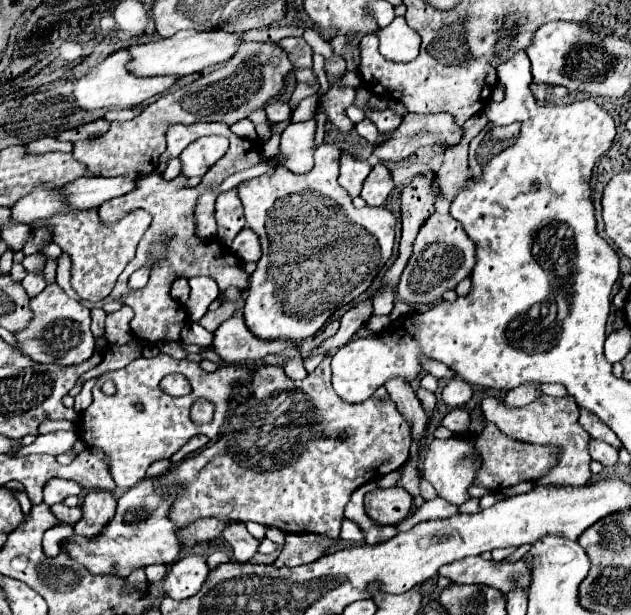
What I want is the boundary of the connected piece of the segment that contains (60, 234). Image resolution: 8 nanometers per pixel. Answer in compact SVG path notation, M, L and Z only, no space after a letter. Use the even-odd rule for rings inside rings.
M92 207L86 211L72 209L68 213L40 219L40 221L30 223L28 227L30 229L32 227L48 227L50 229L50 235L52 235L50 241L60 245L60 249L66 251L72 259L72 279L70 279L72 289L78 293L80 299L98 303L112 293L118 275L134 259L136 245L142 239L144 231L148 229L150 221L152 221L152 215L148 215L144 209L140 209L140 211L126 213L124 219L120 219L116 223L102 225L98 207Z

